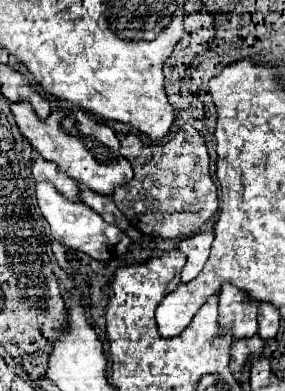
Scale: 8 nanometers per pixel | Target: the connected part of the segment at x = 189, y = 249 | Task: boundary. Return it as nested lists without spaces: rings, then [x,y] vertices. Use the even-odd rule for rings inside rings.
[[[209,231],[195,233],[193,237],[183,239],[179,243],[179,251],[187,255],[187,263],[185,263],[183,275],[181,275],[183,283],[189,283],[191,279],[195,279],[201,273],[207,257],[209,257],[211,243],[213,243],[213,233],[209,233]]]

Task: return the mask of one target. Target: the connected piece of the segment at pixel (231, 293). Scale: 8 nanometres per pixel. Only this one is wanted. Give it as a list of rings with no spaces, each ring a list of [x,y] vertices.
[[[225,285],[219,295],[219,335],[231,333],[233,339],[257,335],[257,301],[249,301],[243,291]]]

